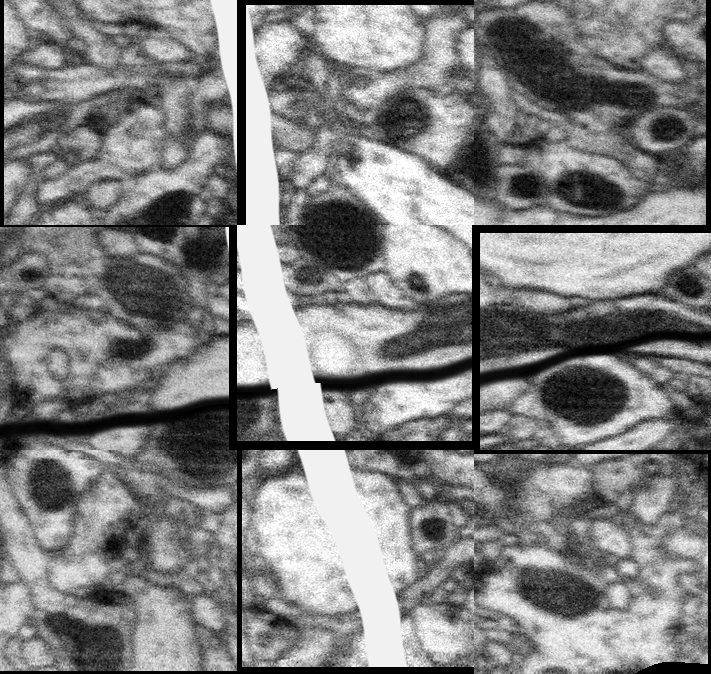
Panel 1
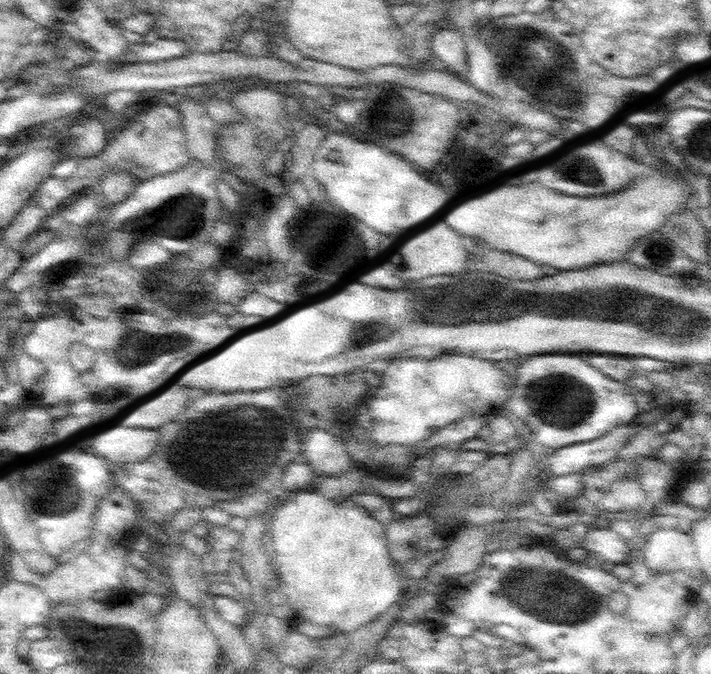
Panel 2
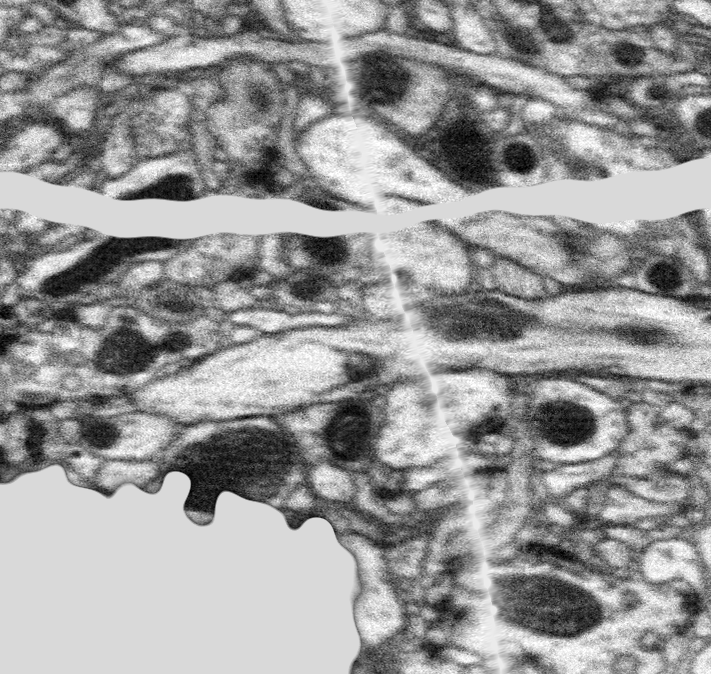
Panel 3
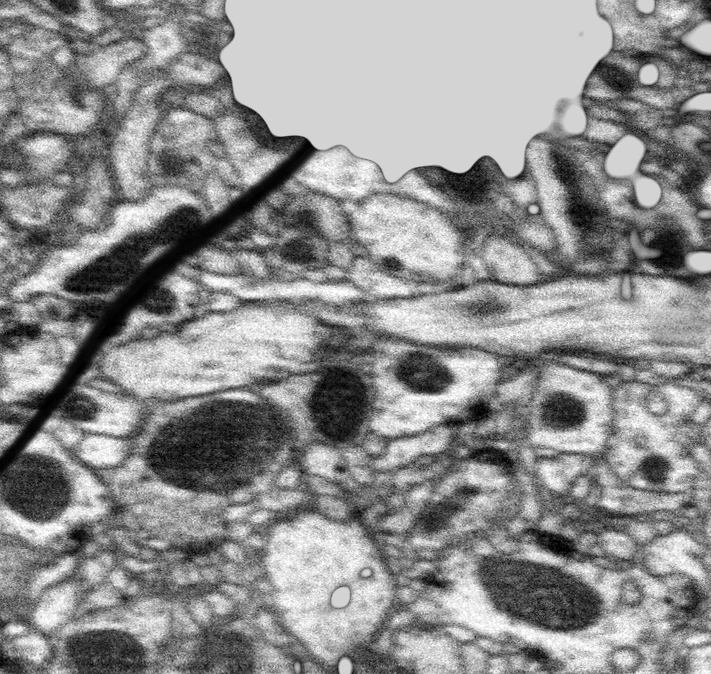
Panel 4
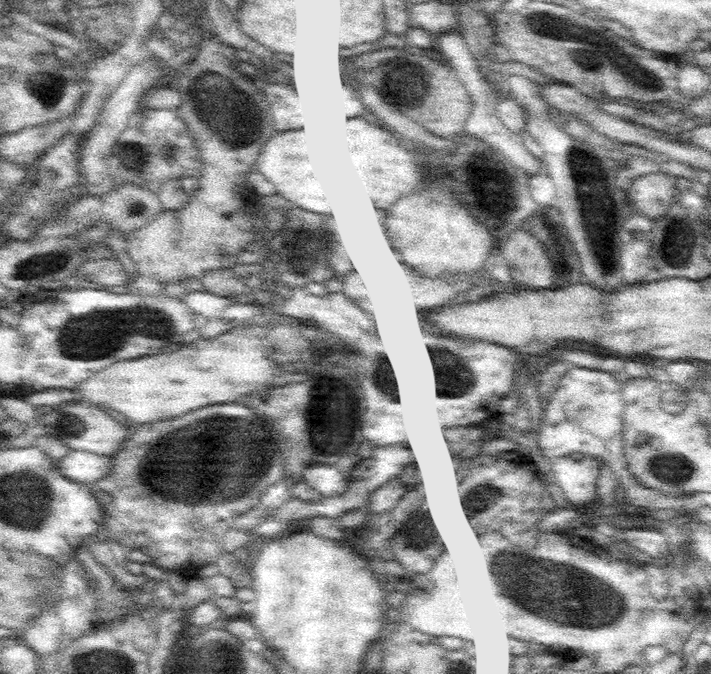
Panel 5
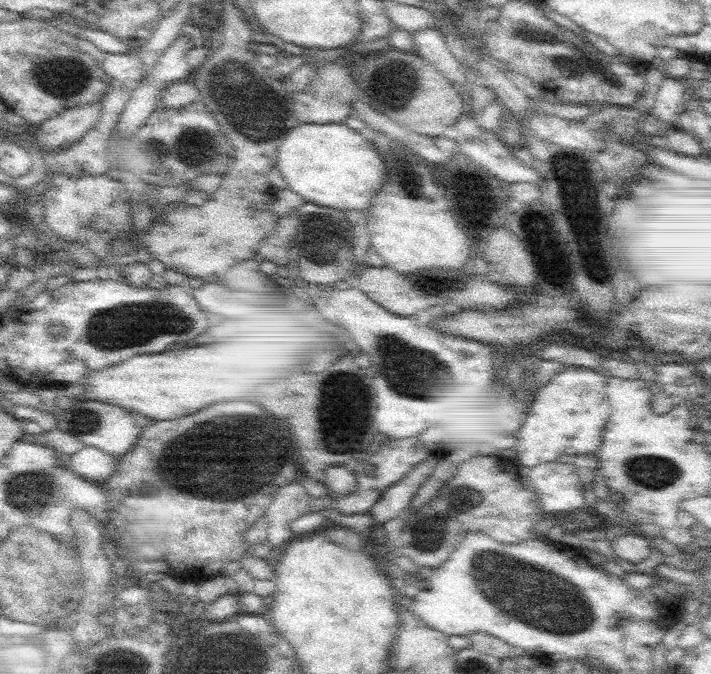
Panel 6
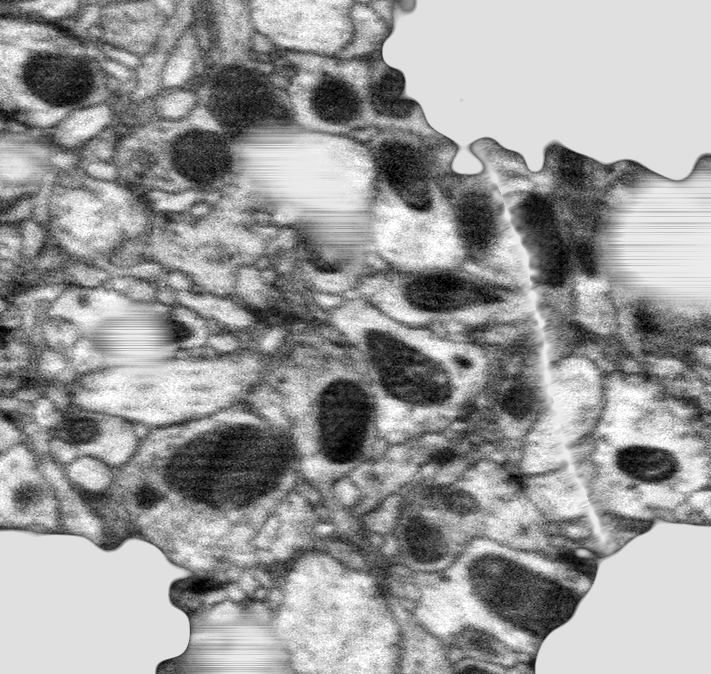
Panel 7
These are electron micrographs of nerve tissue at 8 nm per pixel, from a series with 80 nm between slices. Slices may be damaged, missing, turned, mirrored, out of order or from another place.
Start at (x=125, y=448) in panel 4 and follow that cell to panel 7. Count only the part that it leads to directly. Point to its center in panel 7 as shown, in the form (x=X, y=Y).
(x=88, y=474)

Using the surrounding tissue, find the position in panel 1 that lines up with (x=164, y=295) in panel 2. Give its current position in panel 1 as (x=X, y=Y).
(x=134, y=295)

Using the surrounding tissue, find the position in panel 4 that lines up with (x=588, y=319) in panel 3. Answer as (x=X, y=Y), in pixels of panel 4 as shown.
(x=585, y=303)

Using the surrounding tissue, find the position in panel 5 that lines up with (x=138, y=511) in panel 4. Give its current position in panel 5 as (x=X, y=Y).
(x=130, y=525)

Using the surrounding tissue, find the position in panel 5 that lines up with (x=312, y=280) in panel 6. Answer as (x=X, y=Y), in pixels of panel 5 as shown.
(x=297, y=284)

